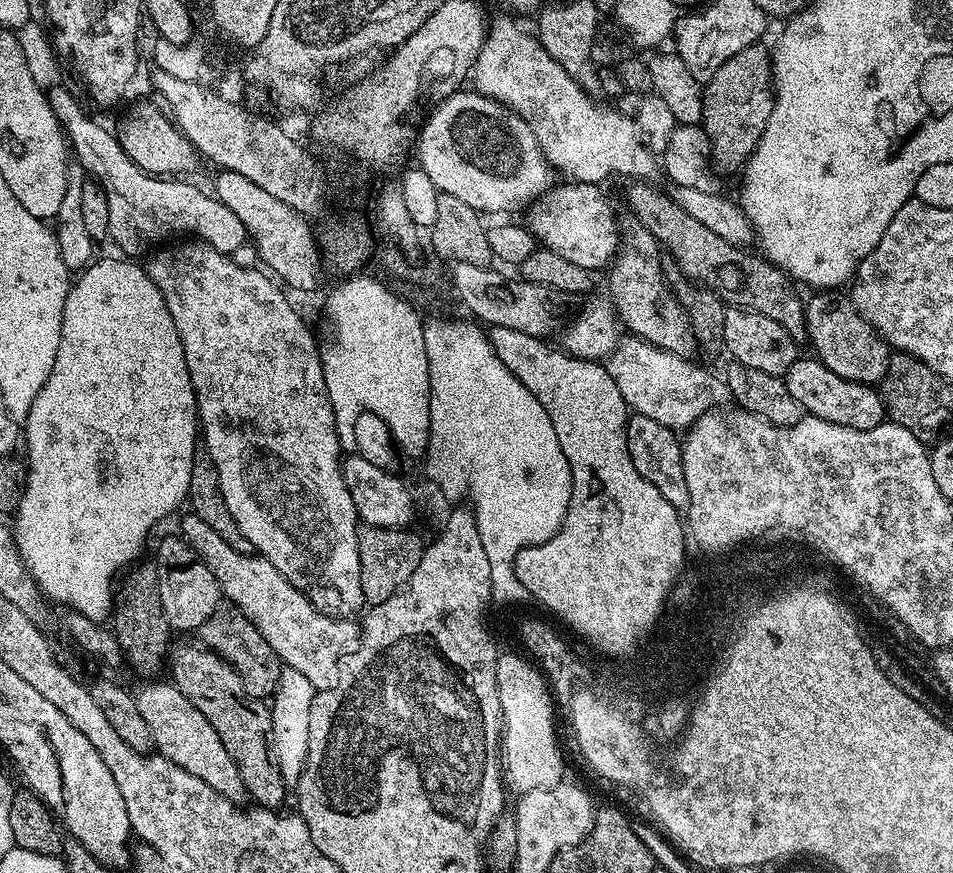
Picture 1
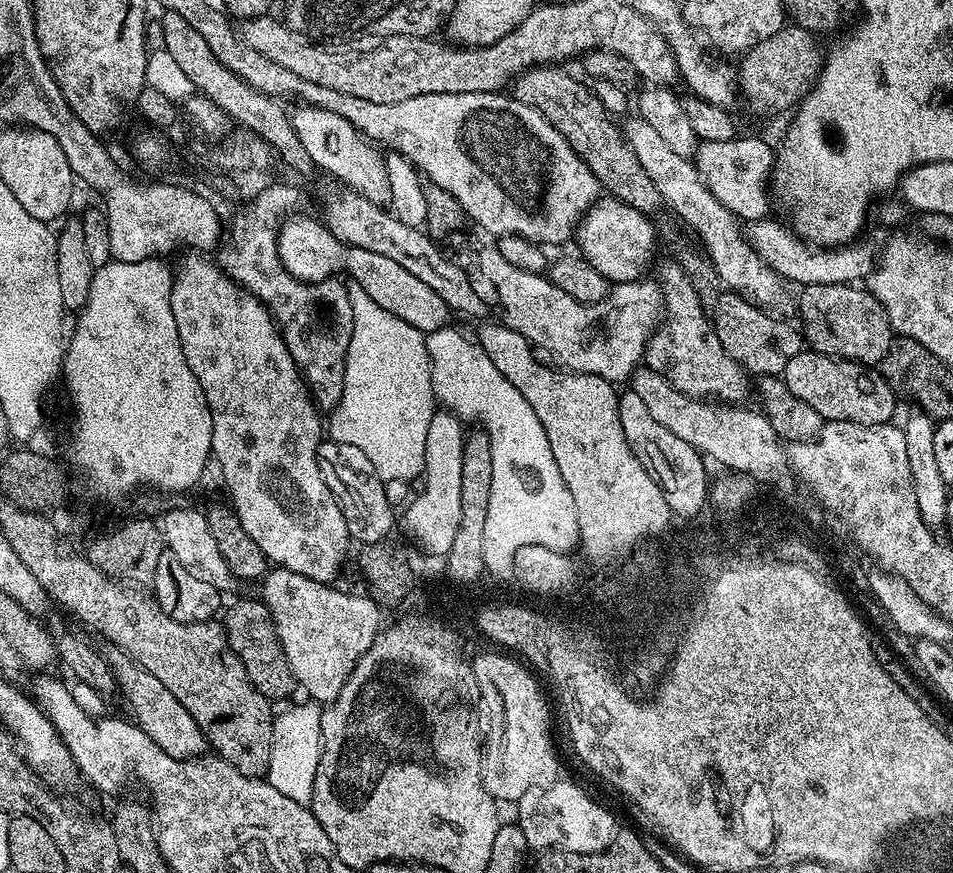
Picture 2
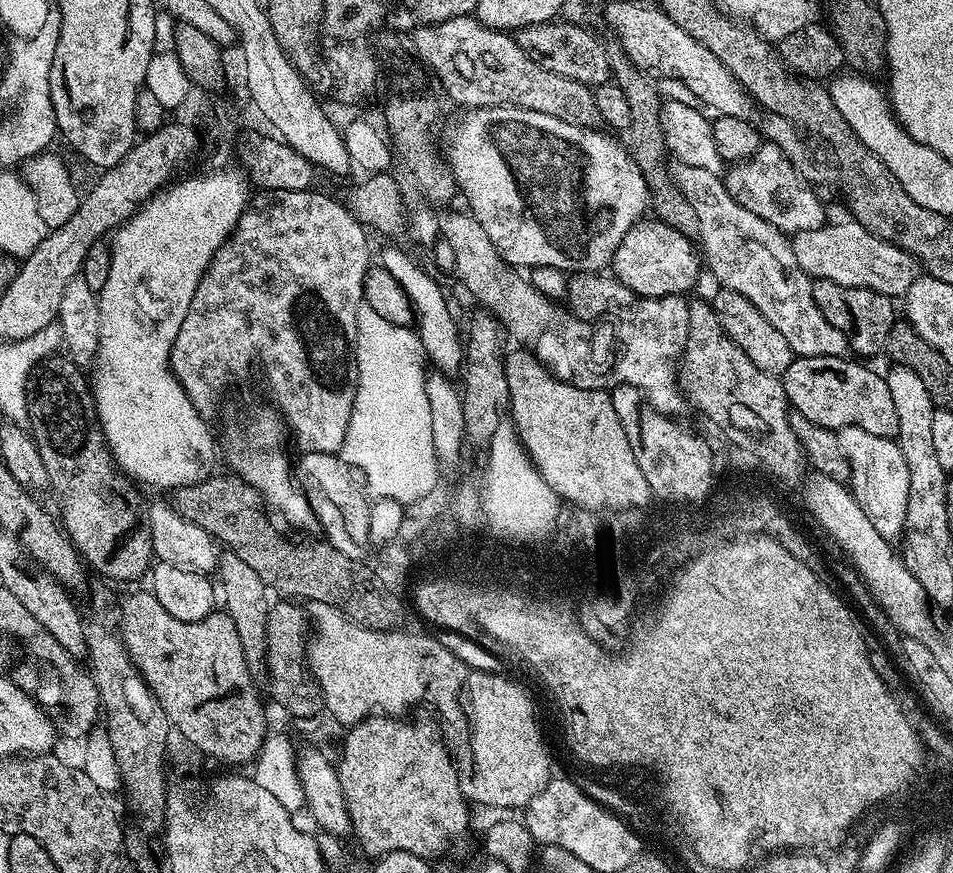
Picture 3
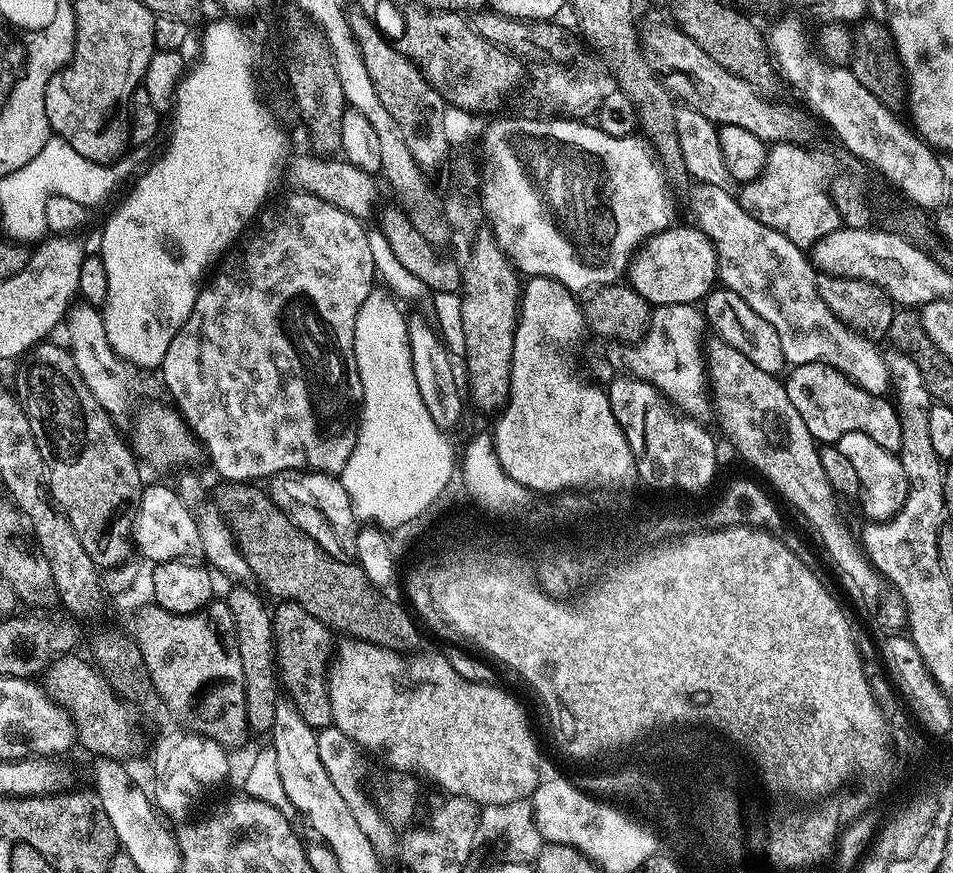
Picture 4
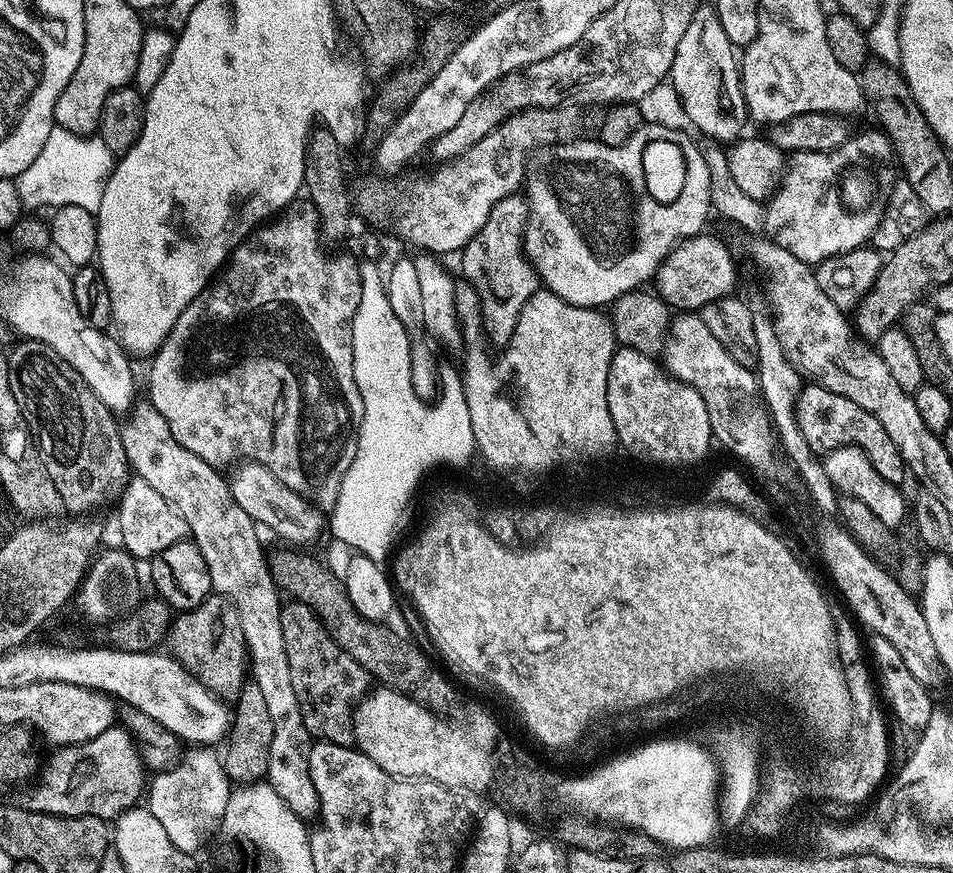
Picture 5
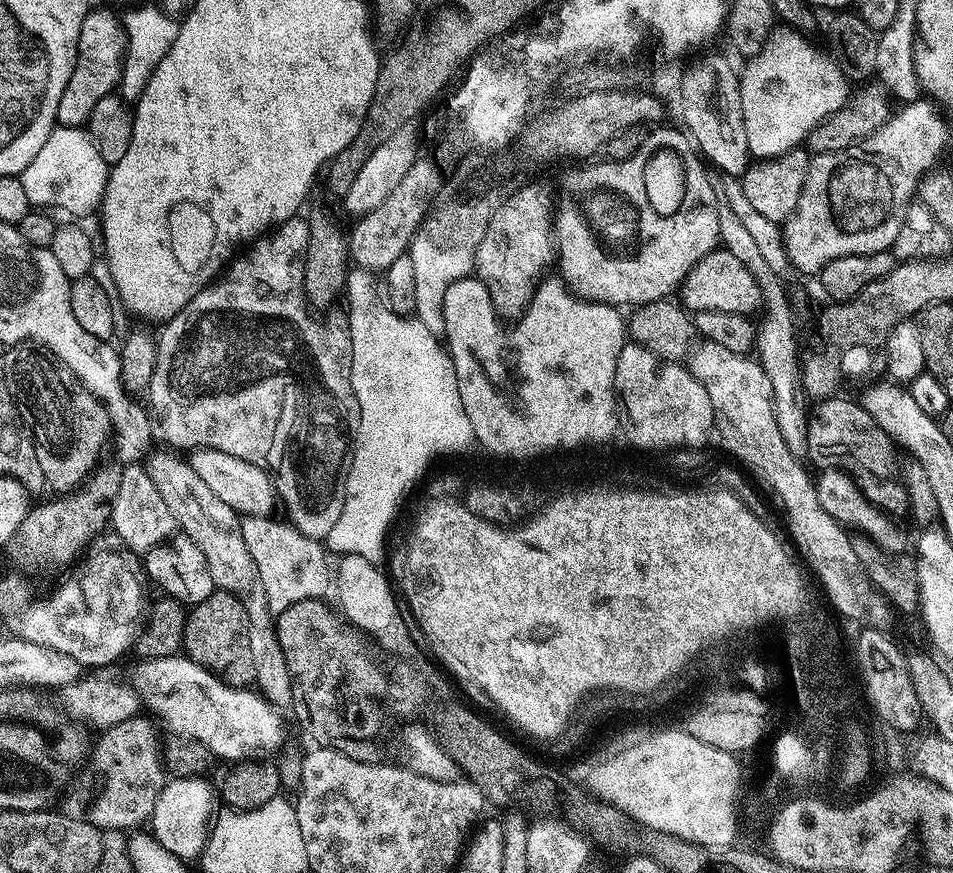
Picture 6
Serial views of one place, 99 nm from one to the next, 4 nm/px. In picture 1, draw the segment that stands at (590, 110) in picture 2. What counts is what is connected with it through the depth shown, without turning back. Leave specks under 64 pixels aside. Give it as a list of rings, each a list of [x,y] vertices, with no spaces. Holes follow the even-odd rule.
[[[639,178],[633,179],[628,188],[627,211],[654,234],[661,249],[678,265],[682,274],[703,288],[713,288],[720,295],[725,305],[734,308],[745,308],[758,314],[766,314],[766,318],[774,318],[790,338],[798,342],[808,339],[806,318],[804,317],[805,301],[800,300],[796,293],[797,285],[791,276],[784,272],[778,265],[764,259],[763,255],[756,256],[752,250],[726,242],[726,238],[718,238],[714,230],[702,226],[682,206],[673,202],[671,195],[660,188],[655,188],[654,183]]]

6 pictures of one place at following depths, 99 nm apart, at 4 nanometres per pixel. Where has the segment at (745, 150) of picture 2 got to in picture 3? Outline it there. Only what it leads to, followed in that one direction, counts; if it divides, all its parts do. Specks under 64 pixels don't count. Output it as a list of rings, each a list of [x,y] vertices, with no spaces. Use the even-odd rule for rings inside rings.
[[[761,143],[750,159],[733,163],[722,179],[730,198],[734,198],[738,206],[746,206],[750,214],[758,214],[758,218],[770,222],[785,234],[818,230],[826,222],[823,202],[816,197],[814,189],[807,188],[805,181],[794,174],[786,155],[777,145]]]

